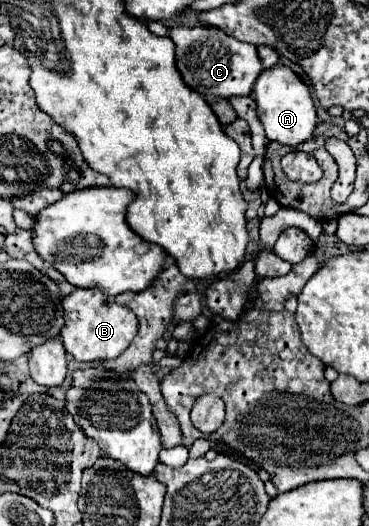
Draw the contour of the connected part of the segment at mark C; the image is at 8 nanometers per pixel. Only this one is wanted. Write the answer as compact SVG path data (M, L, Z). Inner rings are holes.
M172 26L168 28L168 36L176 46L176 68L186 82L188 88L194 88L196 92L208 96L250 96L254 88L256 76L262 72L262 64L258 60L256 46L234 40L226 36L218 28L202 28L202 26Z

